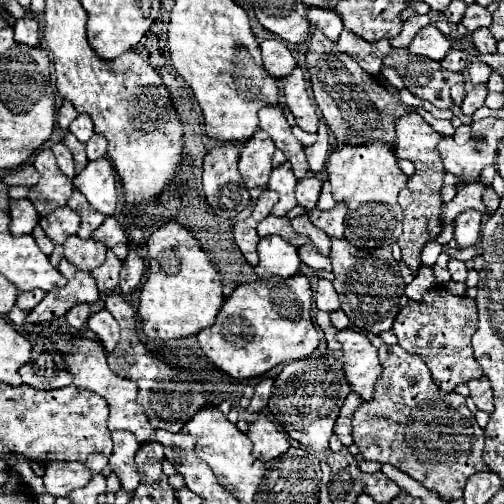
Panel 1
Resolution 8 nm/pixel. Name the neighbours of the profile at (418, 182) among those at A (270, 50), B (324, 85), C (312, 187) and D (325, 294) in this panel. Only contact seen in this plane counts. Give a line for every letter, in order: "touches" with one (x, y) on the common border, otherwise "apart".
A: apart
B: touches (394, 127)
C: apart
D: apart

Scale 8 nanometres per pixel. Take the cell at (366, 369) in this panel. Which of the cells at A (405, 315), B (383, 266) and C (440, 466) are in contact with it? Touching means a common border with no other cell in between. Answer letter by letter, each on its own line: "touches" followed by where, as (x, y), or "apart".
A: apart
B: touches (356, 329)
C: touches (377, 378)

